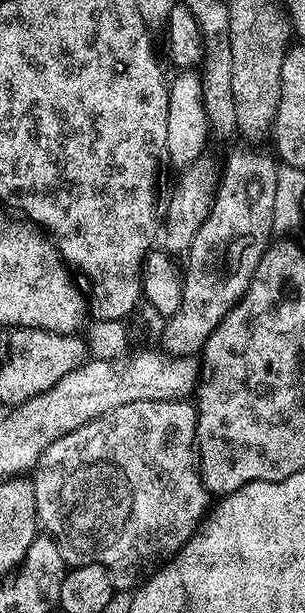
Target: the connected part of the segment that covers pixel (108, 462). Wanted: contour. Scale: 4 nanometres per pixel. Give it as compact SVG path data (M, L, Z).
M186 400L166 401L136 401L128 405L120 406L110 413L98 417L97 420L89 420L84 426L80 426L74 432L64 434L38 459L38 463L32 469L34 493L36 494L36 510L43 529L46 528L49 535L58 543L60 554L64 562L70 568L79 568L89 564L102 564L114 577L114 587L118 590L130 590L141 585L143 581L154 575L167 560L171 560L198 531L198 525L202 523L208 512L208 493L202 481L202 470L198 458L196 441L198 438L198 410L193 403Z

